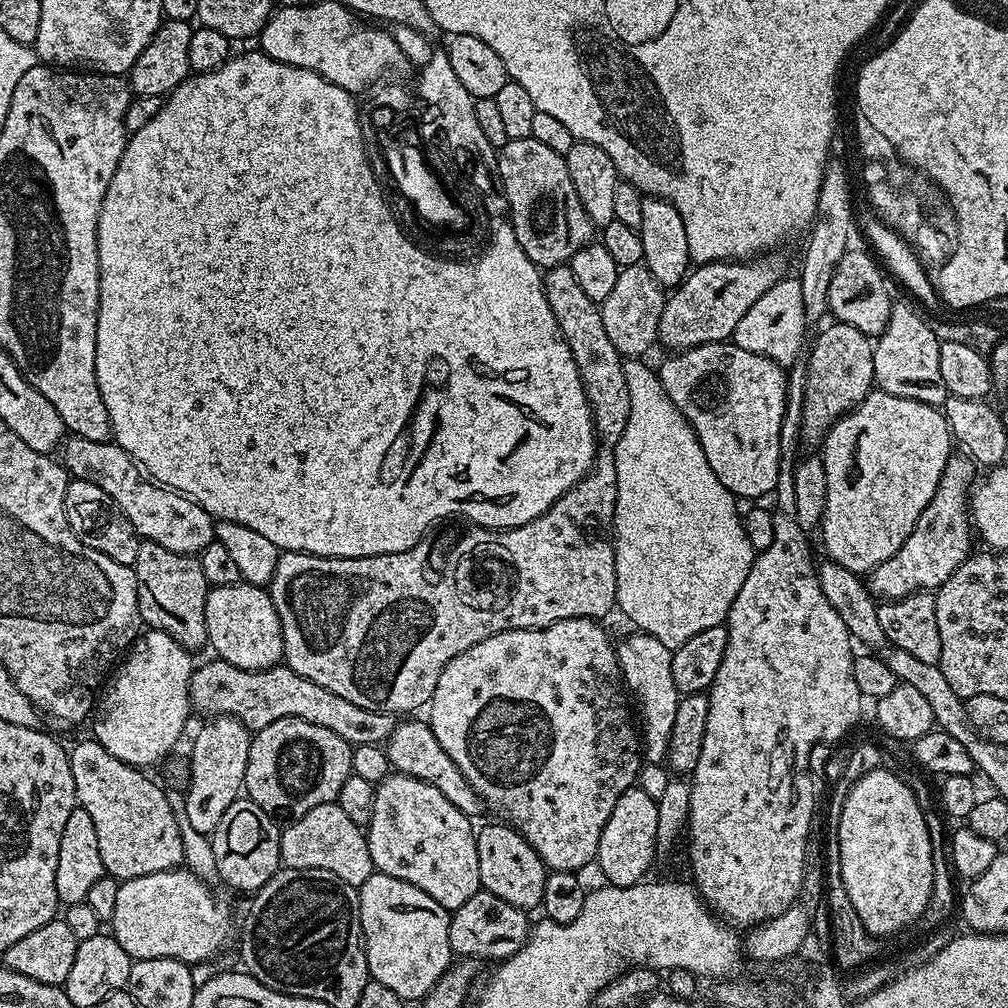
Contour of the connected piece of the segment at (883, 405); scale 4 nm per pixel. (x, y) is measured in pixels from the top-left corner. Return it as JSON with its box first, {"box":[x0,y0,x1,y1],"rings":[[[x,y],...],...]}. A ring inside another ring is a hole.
{"box":[822,390,954,574],"rings":[[[873,390],[854,409],[845,413],[843,417],[833,422],[832,427],[825,433],[822,439],[822,459],[826,466],[826,514],[822,525],[824,532],[824,548],[827,559],[833,560],[838,566],[846,566],[846,570],[857,574],[873,572],[886,558],[890,558],[910,538],[918,518],[922,518],[922,510],[930,506],[934,498],[934,490],[938,490],[938,482],[942,478],[942,470],[946,470],[946,462],[954,454],[954,441],[952,431],[948,428],[948,419],[943,411],[935,404],[926,402],[914,402],[910,398],[894,398],[894,394],[886,394],[879,390]]]}

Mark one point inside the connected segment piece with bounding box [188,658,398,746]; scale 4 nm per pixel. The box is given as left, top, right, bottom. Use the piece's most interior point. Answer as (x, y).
(254, 697)

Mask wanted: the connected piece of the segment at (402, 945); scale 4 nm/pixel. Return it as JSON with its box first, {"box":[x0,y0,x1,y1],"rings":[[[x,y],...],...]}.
{"box":[358,871,454,1002],"rings":[[[373,871],[370,878],[358,889],[360,893],[360,931],[364,938],[364,953],[368,959],[368,975],[371,979],[382,982],[398,998],[406,1002],[423,1001],[432,987],[440,981],[442,974],[448,971],[454,960],[450,946],[450,912],[438,906],[426,890],[402,882],[402,878],[390,878],[390,874]]]}

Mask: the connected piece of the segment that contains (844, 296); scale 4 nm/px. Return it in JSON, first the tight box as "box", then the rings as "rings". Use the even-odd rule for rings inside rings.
{"box":[828,250,894,338],"rings":[[[849,250],[838,262],[834,276],[830,278],[828,310],[839,323],[854,326],[854,329],[860,330],[862,334],[875,338],[884,333],[892,313],[894,297],[888,293],[888,288],[884,285],[886,276],[881,265],[867,251],[865,252]]]}

